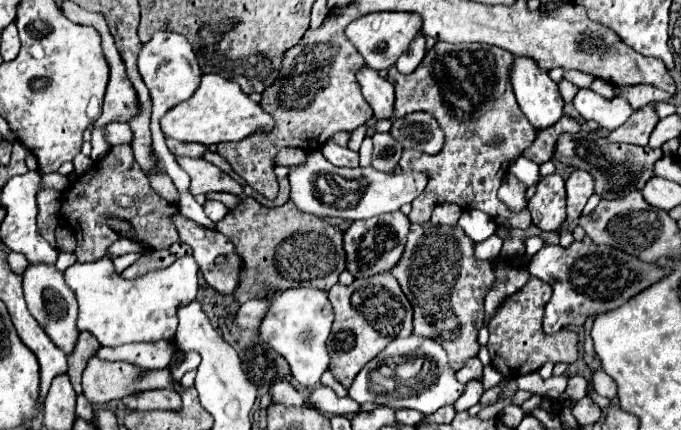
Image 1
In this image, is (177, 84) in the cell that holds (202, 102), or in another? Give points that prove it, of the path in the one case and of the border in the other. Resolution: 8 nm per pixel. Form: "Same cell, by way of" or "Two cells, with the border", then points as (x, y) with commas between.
Two cells, with the border (161, 129), (160, 120), (169, 111), (172, 111), (172, 108), (188, 101), (195, 95), (196, 90), (200, 87), (203, 73)

